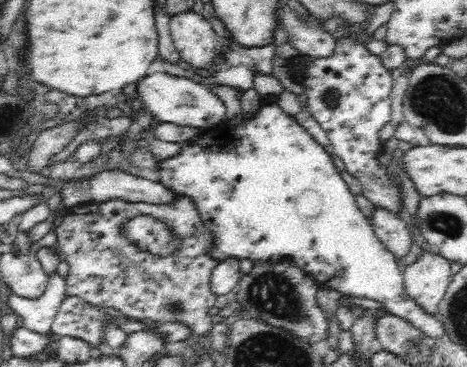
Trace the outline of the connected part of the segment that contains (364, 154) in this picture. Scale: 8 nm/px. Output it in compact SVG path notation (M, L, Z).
M343 35L335 43L332 53L325 56L294 55L284 61L286 70L294 79L302 84L306 94L306 113L317 121L322 129L326 131L329 144L332 145L332 153L340 157L345 169L355 176L362 184L364 195L373 204L386 206L390 210L399 213L404 210L400 204L400 190L396 182L386 172L386 166L380 166L378 156L382 150L383 142L378 138L378 131L390 121L392 115L392 91L397 83L391 69L382 61L382 55L376 55L368 49L367 41L362 37L350 37Z

